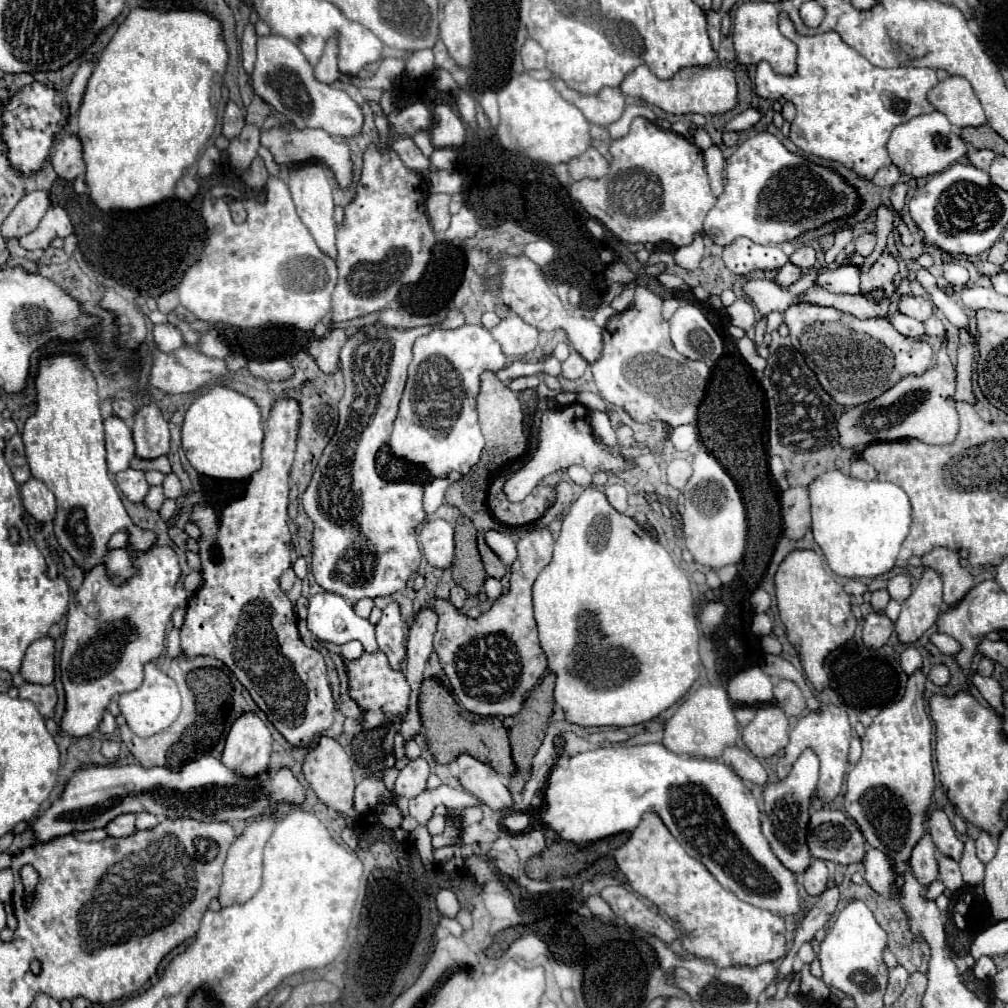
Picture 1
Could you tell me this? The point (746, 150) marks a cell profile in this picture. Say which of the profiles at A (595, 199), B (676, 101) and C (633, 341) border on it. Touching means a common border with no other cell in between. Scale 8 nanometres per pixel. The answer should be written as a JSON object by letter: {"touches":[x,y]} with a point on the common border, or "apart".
{"A":{"touches":[705,217]},"B":"apart","C":"apart"}

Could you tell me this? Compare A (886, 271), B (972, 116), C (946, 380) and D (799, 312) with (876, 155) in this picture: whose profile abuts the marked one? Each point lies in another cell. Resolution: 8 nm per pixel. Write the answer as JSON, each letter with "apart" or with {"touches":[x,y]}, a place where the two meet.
{"A":"apart","B":{"touches":[928,99]},"C":"apart","D":"apart"}

